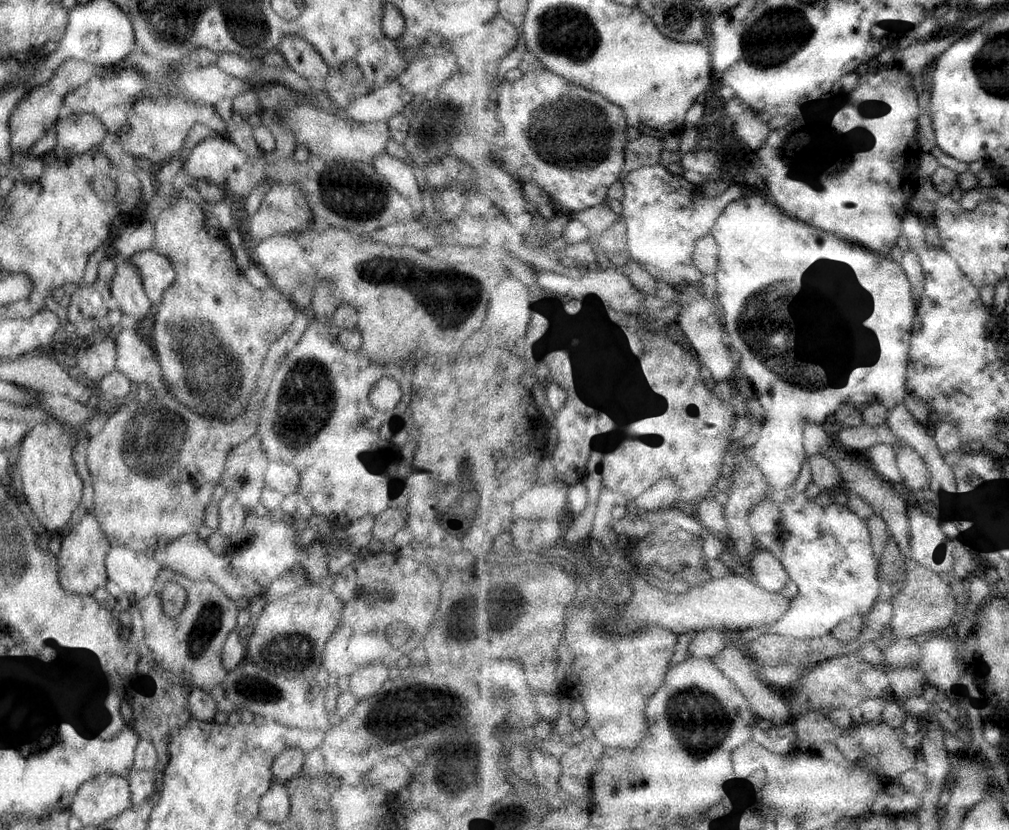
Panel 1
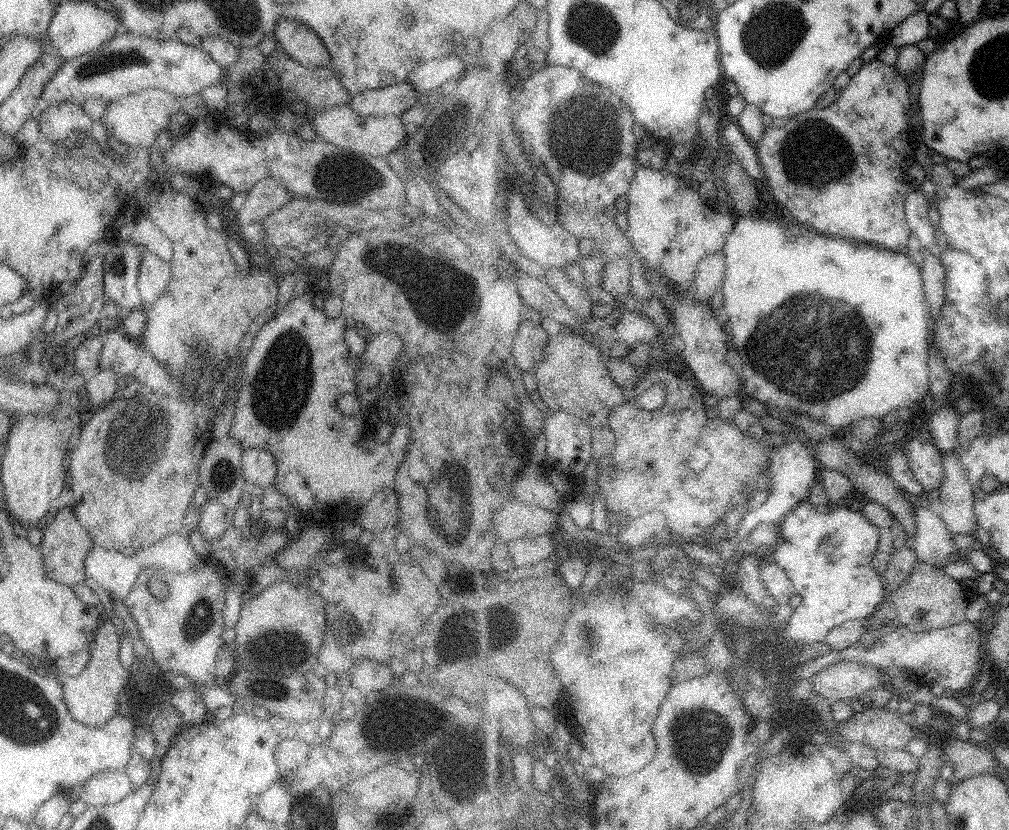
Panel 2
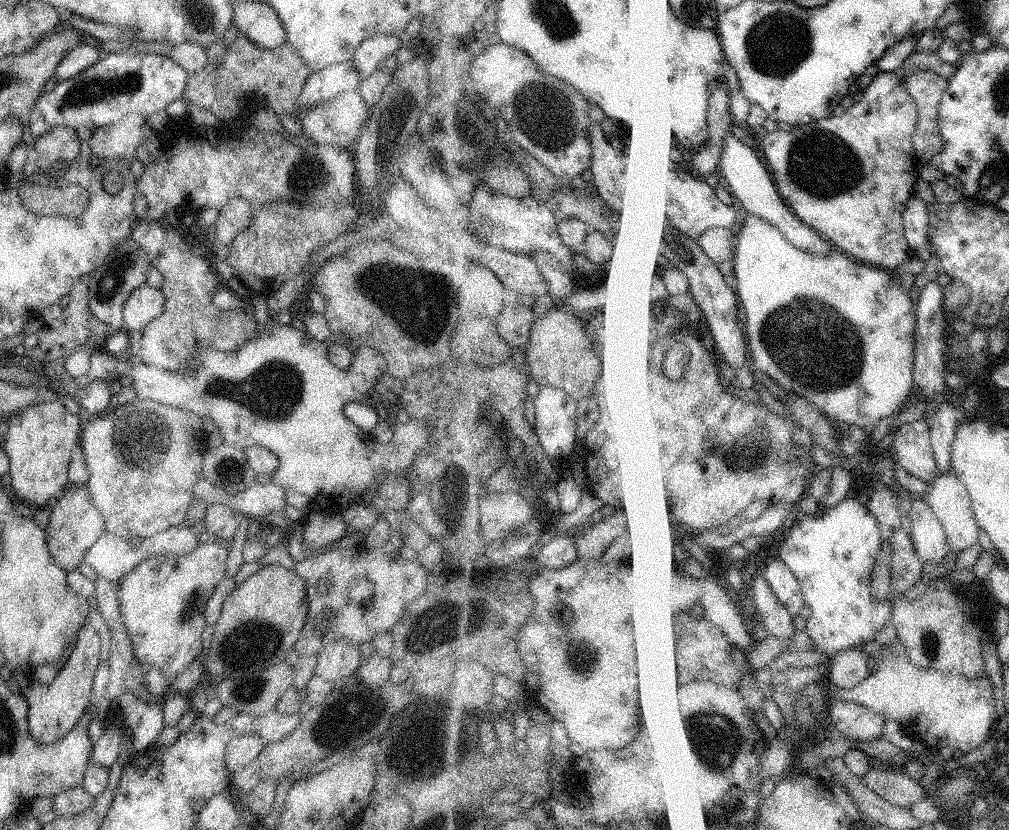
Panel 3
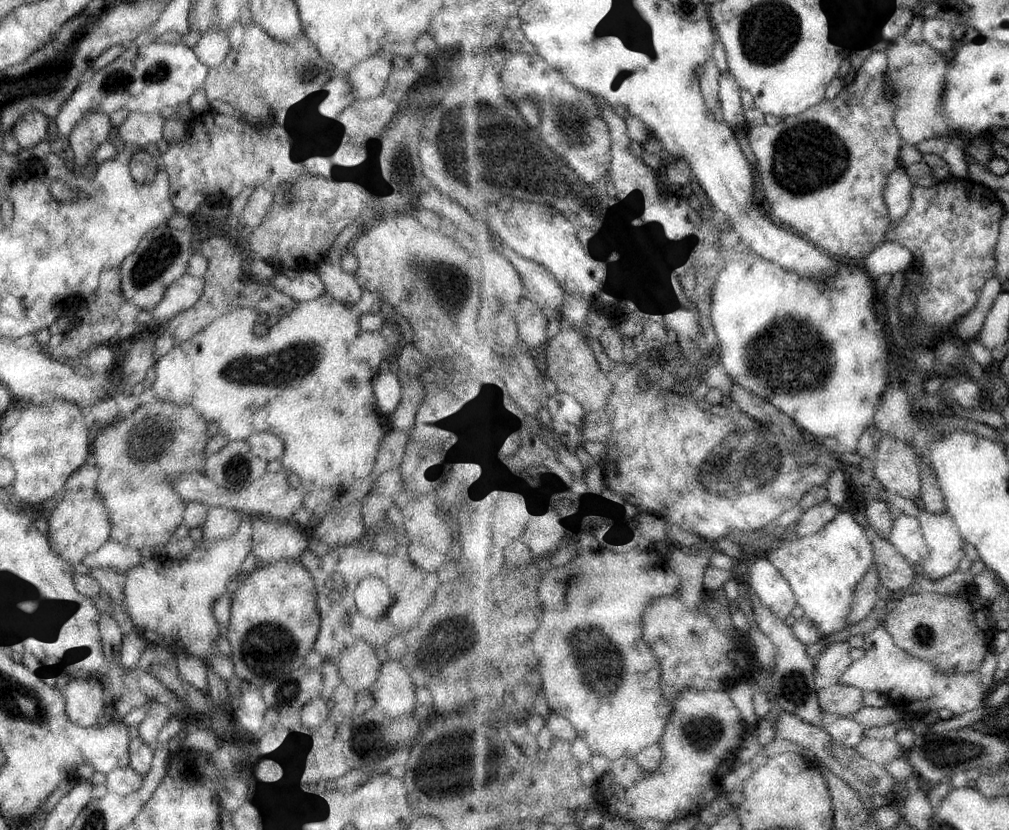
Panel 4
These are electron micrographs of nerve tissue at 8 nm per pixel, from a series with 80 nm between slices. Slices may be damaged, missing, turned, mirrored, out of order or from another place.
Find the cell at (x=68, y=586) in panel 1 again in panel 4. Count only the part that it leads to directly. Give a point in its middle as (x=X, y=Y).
(x=78, y=525)

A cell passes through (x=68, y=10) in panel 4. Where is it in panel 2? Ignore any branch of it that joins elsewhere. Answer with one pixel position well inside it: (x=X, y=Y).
(x=15, y=5)

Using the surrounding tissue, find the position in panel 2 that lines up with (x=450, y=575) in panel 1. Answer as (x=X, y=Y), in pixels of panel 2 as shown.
(x=447, y=582)

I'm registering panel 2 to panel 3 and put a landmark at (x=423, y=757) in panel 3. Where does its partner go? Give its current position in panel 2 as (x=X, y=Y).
(x=465, y=775)

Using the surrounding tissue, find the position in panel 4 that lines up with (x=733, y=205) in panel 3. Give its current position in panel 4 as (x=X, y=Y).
(x=709, y=213)

